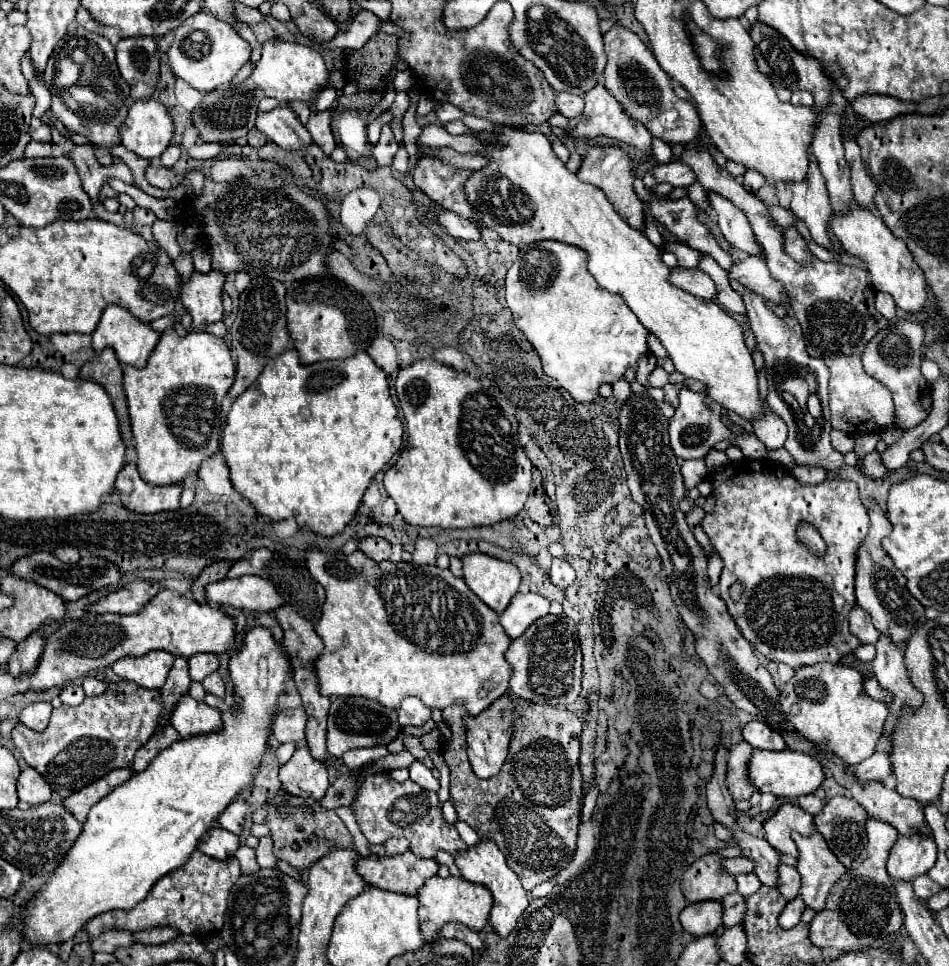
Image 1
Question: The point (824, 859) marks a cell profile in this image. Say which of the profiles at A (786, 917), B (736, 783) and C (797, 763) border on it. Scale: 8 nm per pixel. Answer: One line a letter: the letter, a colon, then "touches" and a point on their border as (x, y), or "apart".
A: touches (803, 900)
B: apart
C: apart

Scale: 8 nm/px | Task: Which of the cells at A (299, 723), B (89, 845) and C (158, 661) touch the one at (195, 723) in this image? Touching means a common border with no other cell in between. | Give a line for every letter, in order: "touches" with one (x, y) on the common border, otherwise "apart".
A: apart
B: touches (209, 730)
C: apart

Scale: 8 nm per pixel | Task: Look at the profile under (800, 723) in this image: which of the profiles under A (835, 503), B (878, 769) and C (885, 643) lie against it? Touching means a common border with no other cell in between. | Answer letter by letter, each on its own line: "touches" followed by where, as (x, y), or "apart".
A: touches (818, 663)
B: touches (865, 758)
C: touches (885, 721)

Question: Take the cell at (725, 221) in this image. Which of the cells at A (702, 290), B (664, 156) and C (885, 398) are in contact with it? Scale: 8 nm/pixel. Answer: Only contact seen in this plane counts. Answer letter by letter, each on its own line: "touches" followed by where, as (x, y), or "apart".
A: apart
B: apart
C: touches (744, 214)

